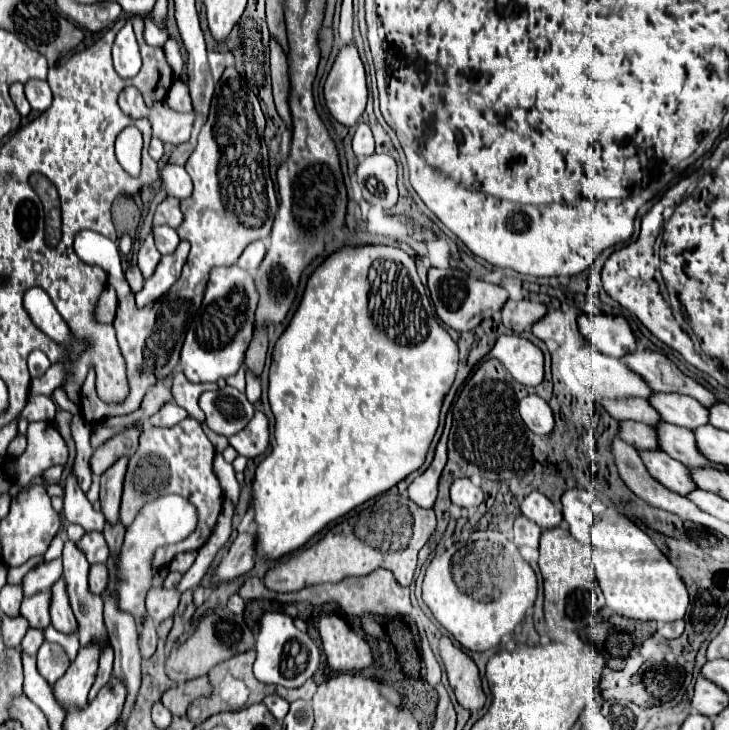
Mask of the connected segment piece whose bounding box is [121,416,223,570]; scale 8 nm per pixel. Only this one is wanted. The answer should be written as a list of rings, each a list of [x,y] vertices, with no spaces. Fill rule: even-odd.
[[[187,416],[185,420],[181,420],[179,424],[171,428],[145,426],[139,436],[139,448],[131,456],[129,470],[125,476],[125,490],[123,490],[123,500],[121,500],[121,522],[129,526],[129,522],[133,522],[137,510],[145,502],[157,496],[163,496],[163,494],[179,494],[187,498],[197,508],[197,518],[201,518],[197,522],[195,532],[189,538],[173,546],[163,546],[155,552],[155,558],[153,558],[155,570],[167,566],[181,552],[199,550],[209,540],[217,524],[217,516],[223,506],[223,490],[213,472],[213,452],[215,448],[205,436],[201,424],[191,416]]]

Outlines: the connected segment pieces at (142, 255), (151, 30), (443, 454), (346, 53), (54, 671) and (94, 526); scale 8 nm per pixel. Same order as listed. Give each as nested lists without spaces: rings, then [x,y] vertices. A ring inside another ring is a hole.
[[[149,234],[149,236],[145,238],[145,242],[141,244],[141,248],[139,248],[139,254],[137,254],[137,266],[141,268],[143,276],[149,278],[149,276],[153,274],[159,258],[161,258],[161,254],[159,254],[159,250],[157,250],[155,244],[153,244],[153,236]]]
[[[145,24],[143,38],[145,38],[145,42],[147,42],[149,46],[163,46],[163,44],[167,42],[169,34],[167,34],[167,32],[159,32],[159,30],[155,28],[155,24]]]
[[[441,438],[437,448],[435,448],[435,458],[433,458],[431,466],[409,484],[409,498],[417,506],[433,508],[435,498],[437,498],[439,476],[441,476],[441,470],[445,466],[445,462],[447,462],[447,440]]]
[[[355,44],[341,48],[323,88],[325,104],[331,116],[343,126],[357,126],[365,104],[367,104],[367,86],[365,86],[365,68],[357,54]]]
[[[43,642],[37,652],[37,670],[49,682],[55,684],[69,668],[69,658],[59,644]]]
[[[71,476],[65,478],[65,518],[67,522],[83,526],[87,532],[91,530],[103,530],[105,516],[101,510],[93,510],[91,502],[87,500],[85,492],[77,486],[77,480]]]

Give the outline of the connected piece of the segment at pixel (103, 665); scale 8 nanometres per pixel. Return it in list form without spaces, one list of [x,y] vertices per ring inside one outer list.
[[[109,646],[109,648],[103,650],[103,654],[101,654],[99,659],[99,667],[95,682],[88,695],[88,703],[91,702],[91,700],[97,696],[99,690],[109,682],[109,678],[111,678],[111,668],[113,668],[113,650],[111,650],[111,646]]]

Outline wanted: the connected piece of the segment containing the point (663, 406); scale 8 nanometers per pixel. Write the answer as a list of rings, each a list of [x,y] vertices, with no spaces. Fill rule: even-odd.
[[[657,394],[649,400],[665,422],[683,426],[687,430],[697,430],[699,426],[709,424],[709,410],[701,406],[695,398],[683,394]]]

